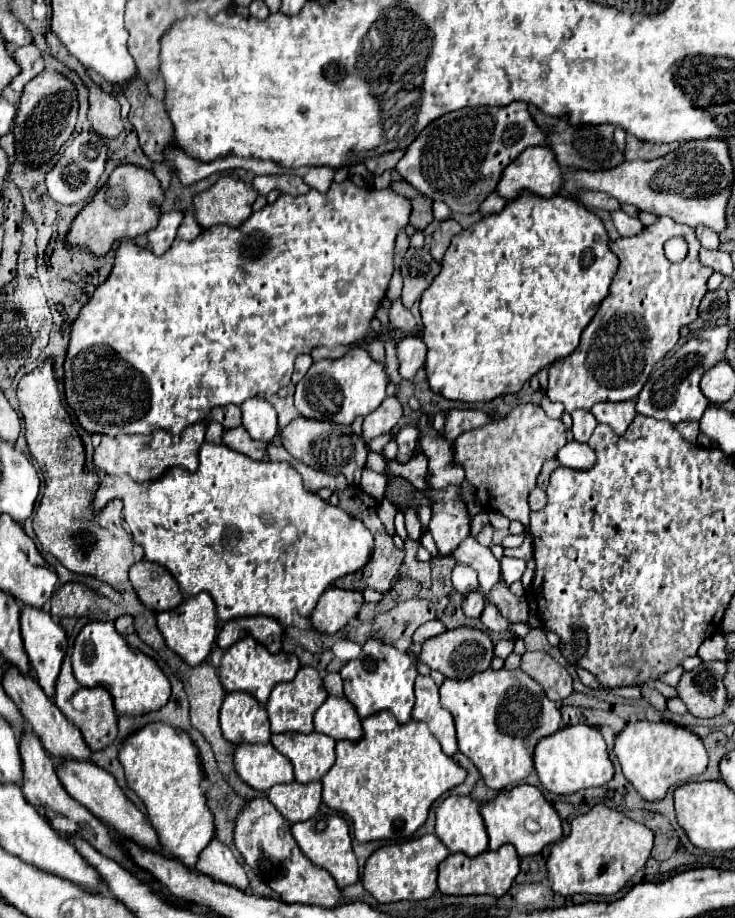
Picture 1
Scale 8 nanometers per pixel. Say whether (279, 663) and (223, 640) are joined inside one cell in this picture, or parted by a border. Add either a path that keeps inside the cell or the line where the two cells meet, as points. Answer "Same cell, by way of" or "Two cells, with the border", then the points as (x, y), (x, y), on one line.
Two cells, with the border (225, 650), (230, 648), (240, 638), (252, 636), (254, 640), (260, 641), (260, 644), (263, 644), (264, 648), (267, 648), (272, 654), (282, 651)

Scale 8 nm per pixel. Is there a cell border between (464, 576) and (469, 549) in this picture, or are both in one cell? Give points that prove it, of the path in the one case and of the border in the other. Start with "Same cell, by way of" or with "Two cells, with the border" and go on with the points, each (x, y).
Two cells, with the border (457, 563), (467, 564), (469, 567), (474, 568), (474, 570), (478, 572), (478, 582), (480, 582), (478, 590)

